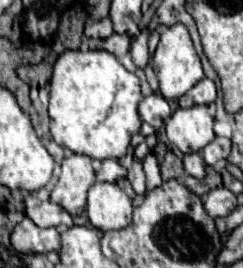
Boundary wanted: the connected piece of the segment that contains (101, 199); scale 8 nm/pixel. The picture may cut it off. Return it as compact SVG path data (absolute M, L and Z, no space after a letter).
M96 182L88 192L88 218L102 232L126 228L132 220L132 200L118 184Z

